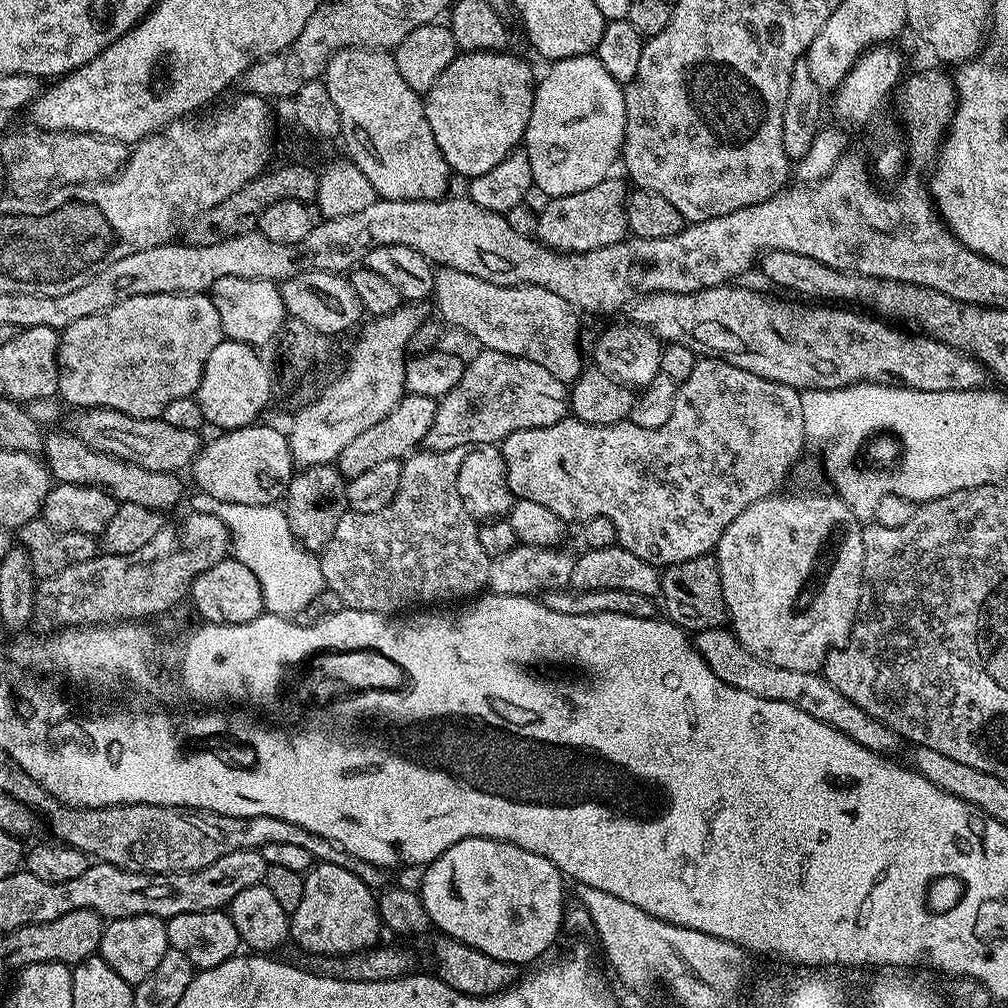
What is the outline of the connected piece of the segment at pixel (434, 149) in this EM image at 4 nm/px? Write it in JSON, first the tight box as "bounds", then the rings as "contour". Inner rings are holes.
{"bounds":[322,48,452,201],"contour":[[[341,48],[328,60],[322,79],[329,91],[330,98],[333,99],[334,106],[337,107],[340,122],[340,140],[344,142],[347,150],[345,153],[362,170],[362,174],[369,179],[370,184],[374,186],[377,197],[396,201],[439,200],[447,193],[445,191],[448,188],[448,176],[451,177],[452,171],[442,157],[442,152],[438,149],[438,144],[434,139],[434,132],[430,128],[430,122],[426,119],[423,97],[410,89],[410,86],[403,81],[402,74],[398,71],[396,59],[389,51],[370,48]]]}

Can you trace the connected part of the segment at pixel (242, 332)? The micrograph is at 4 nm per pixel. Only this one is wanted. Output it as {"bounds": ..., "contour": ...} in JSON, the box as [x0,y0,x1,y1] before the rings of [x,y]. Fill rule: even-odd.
{"bounds":[210,278,286,350],"contour":[[[218,278],[210,289],[214,302],[214,310],[218,310],[218,322],[222,322],[222,330],[227,339],[243,344],[251,344],[260,350],[278,334],[284,325],[286,313],[280,284],[274,280],[255,280],[254,278]]]}

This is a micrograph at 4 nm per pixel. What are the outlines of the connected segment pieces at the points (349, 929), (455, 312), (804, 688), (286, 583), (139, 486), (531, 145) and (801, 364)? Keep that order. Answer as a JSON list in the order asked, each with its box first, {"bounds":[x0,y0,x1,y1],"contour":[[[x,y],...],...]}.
[{"bounds":[290,863,382,956],"contour":[[[313,863],[304,877],[302,902],[290,913],[290,936],[300,948],[317,956],[348,956],[375,945],[382,933],[380,911],[373,889],[348,868]]]},{"bounds":[435,268,582,385],"contour":[[[440,268],[436,272],[435,300],[436,308],[440,311],[439,319],[445,325],[469,332],[487,351],[501,352],[518,358],[526,358],[530,362],[538,362],[538,366],[550,370],[550,374],[554,374],[554,378],[558,378],[567,385],[571,385],[572,381],[580,376],[582,365],[580,365],[579,318],[581,319],[581,317],[578,315],[577,309],[571,308],[565,300],[558,298],[558,294],[554,294],[542,286],[530,286],[529,284],[498,286],[494,282],[474,278],[474,274],[459,272],[457,268]]]},{"bounds":[694,627,902,754],"contour":[[[727,627],[697,632],[694,643],[696,649],[702,654],[706,666],[710,666],[710,670],[714,670],[714,674],[718,674],[722,682],[738,690],[746,690],[746,694],[758,694],[758,698],[766,698],[774,702],[797,704],[806,714],[826,722],[826,726],[837,728],[839,732],[846,734],[846,738],[858,742],[858,746],[871,752],[892,754],[888,752],[894,751],[899,744],[902,744],[901,736],[894,730],[890,730],[888,724],[876,720],[870,714],[866,714],[866,710],[854,706],[850,698],[838,694],[838,690],[834,690],[834,686],[830,686],[828,679],[820,672],[786,670],[782,666],[767,664],[765,660],[759,660],[754,654],[750,654],[750,650],[741,646],[735,632]]]},{"bounds":[190,491,325,617],"contour":[[[197,491],[195,495],[190,505],[191,511],[211,512],[228,527],[231,555],[242,562],[242,566],[250,566],[254,578],[258,578],[258,586],[262,588],[264,607],[271,615],[299,617],[300,612],[314,602],[317,594],[325,591],[319,555],[307,552],[298,538],[294,538],[287,511],[283,507],[276,504],[231,504],[210,498],[210,494],[202,491]]]},{"bounds":[42,430,184,514],"contour":[[[71,430],[51,432],[44,437],[42,459],[48,465],[51,479],[57,484],[93,484],[96,488],[105,488],[119,503],[146,506],[161,514],[167,513],[167,508],[174,507],[184,496],[181,477],[177,473],[146,470],[110,454],[102,454],[86,446],[86,442]]]},{"bounds":[522,54,626,197],"contour":[[[595,54],[557,60],[544,77],[539,77],[534,106],[530,110],[530,122],[524,131],[522,151],[530,158],[530,174],[535,191],[545,192],[545,197],[578,194],[598,186],[609,179],[612,167],[617,167],[624,146],[626,126],[626,102],[624,88],[606,71],[606,66]]]},{"bounds":[635,286,986,392],"contour":[[[736,286],[707,288],[690,294],[654,292],[635,301],[635,323],[650,328],[662,342],[686,346],[697,357],[725,360],[730,362],[730,366],[738,366],[738,370],[750,370],[750,374],[758,374],[758,378],[773,380],[797,390],[830,390],[863,383],[889,384],[919,392],[961,392],[985,387],[986,369],[983,364],[957,348],[933,340],[931,336],[911,336],[908,332],[899,332],[896,329],[899,327],[883,319],[871,315],[859,316],[856,312],[840,310],[838,306],[811,308],[808,302],[791,304],[788,300],[771,300],[750,288],[732,287]]]}]

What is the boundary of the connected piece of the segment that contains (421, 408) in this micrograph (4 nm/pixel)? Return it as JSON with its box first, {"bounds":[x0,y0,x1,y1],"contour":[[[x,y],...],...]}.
{"bounds":[334,394,437,481],"contour":[[[405,394],[394,406],[394,410],[390,410],[390,414],[382,418],[382,422],[377,422],[376,425],[370,426],[370,430],[358,434],[358,438],[354,438],[354,442],[349,442],[342,449],[342,454],[338,454],[334,463],[337,470],[344,475],[345,481],[358,478],[358,474],[363,474],[382,462],[403,461],[409,454],[417,451],[423,445],[426,434],[434,422],[436,405],[437,401],[425,396]]]}

